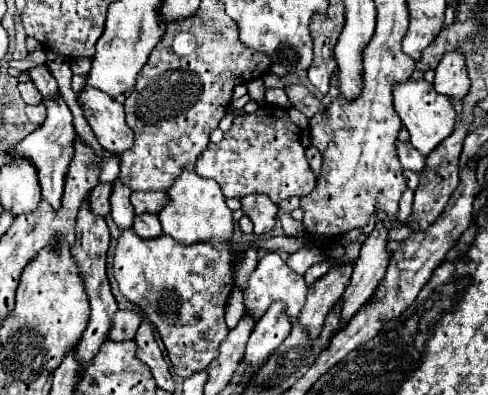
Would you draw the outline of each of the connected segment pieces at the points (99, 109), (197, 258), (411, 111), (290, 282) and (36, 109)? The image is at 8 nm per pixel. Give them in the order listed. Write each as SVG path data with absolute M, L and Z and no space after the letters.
M94 87L80 91L78 103L84 107L84 115L98 143L112 155L122 155L122 151L126 151L134 139L134 133L126 123L124 105Z
M122 231L118 237L118 245L114 251L114 277L118 281L118 287L122 295L136 305L140 315L144 315L150 323L156 325L164 347L168 351L168 357L172 365L176 367L176 375L182 379L192 377L194 373L200 373L208 367L208 363L218 357L220 341L228 335L228 325L224 321L224 309L226 301L234 288L233 267L238 253L242 253L242 247L226 247L216 249L210 243L196 243L194 247L182 247L178 241L170 239L168 235L160 235L156 239L140 239L134 231Z
M410 79L402 85L396 85L394 87L394 107L402 119L402 125L410 133L412 147L418 149L424 157L430 155L430 151L434 151L434 147L438 147L438 143L442 143L442 139L446 139L446 135L450 135L450 131L454 131L456 111L452 107L450 99L446 95L436 93L434 85L424 79L420 79L420 81Z
M266 253L256 269L248 275L248 283L244 287L244 307L246 307L246 315L254 317L256 321L266 313L266 309L274 303L274 301L282 301L284 303L284 311L288 317L296 319L300 309L304 307L306 301L306 283L304 277L298 277L294 271L290 271L290 267L286 265L286 261L282 261L282 257L278 253Z
M40 103L40 105L28 105L26 107L26 115L30 119L30 123L34 125L42 125L42 119L46 119L46 107Z

